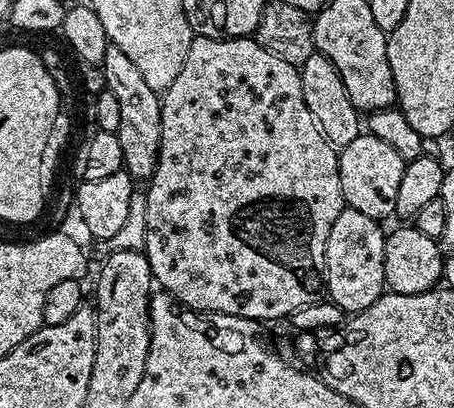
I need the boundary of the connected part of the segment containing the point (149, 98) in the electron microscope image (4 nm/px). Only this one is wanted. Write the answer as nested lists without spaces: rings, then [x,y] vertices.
[[[119,49],[109,50],[105,69],[107,81],[105,84],[108,90],[116,95],[120,105],[120,125],[117,135],[120,139],[120,151],[124,151],[122,164],[125,172],[129,173],[135,182],[149,182],[158,166],[158,152],[162,142],[162,98],[155,89],[144,83],[144,75],[140,75],[136,63],[132,63],[128,55],[124,55]]]

